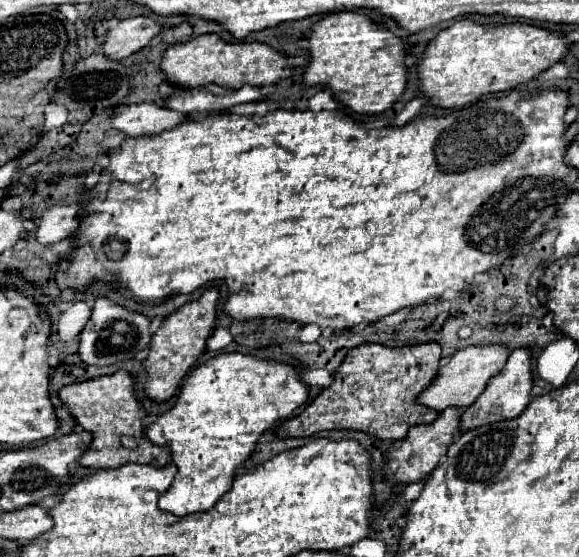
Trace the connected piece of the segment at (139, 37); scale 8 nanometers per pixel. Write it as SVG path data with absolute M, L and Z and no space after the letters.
M149 17L123 19L117 27L107 31L105 43L101 47L109 59L121 61L131 53L137 53L141 47L145 47L159 31L161 27L153 23Z

